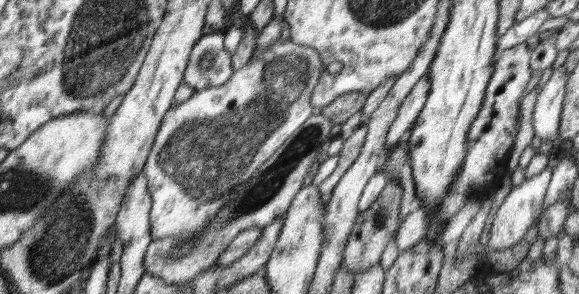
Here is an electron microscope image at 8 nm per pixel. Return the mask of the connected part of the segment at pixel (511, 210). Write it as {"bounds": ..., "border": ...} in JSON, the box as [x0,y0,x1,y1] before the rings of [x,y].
{"bounds":[488,156,557,253],"border":[[[551,156],[549,164],[541,174],[531,176],[531,178],[523,180],[521,184],[512,186],[511,192],[503,200],[491,224],[491,236],[488,239],[488,250],[491,253],[515,246],[517,242],[521,242],[525,238],[529,228],[536,224],[542,212],[544,196],[546,195],[547,187],[549,187],[555,164],[557,164],[557,160],[555,160],[555,156]]]}

